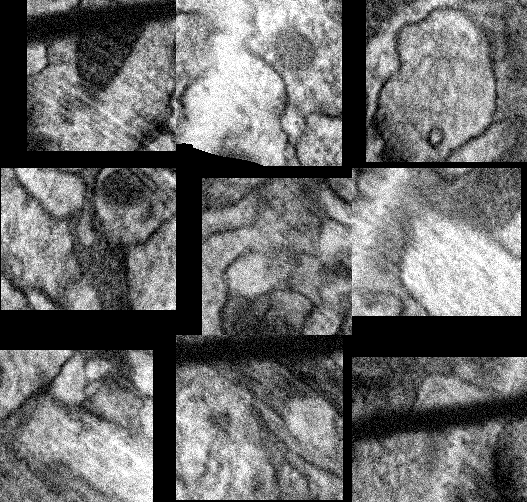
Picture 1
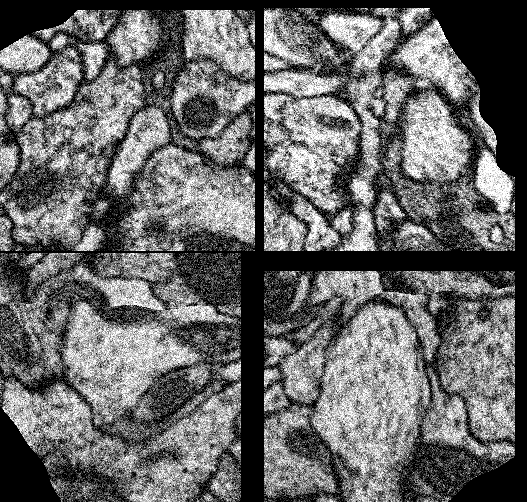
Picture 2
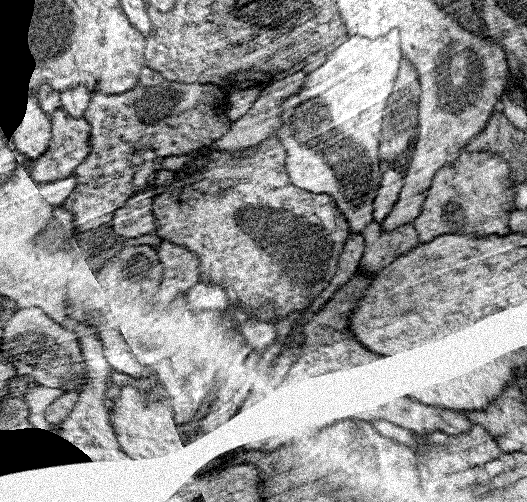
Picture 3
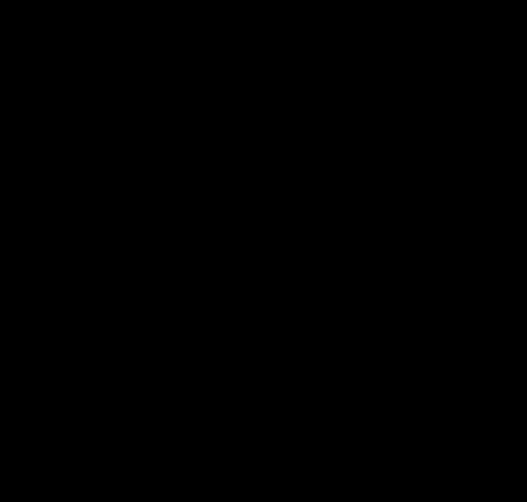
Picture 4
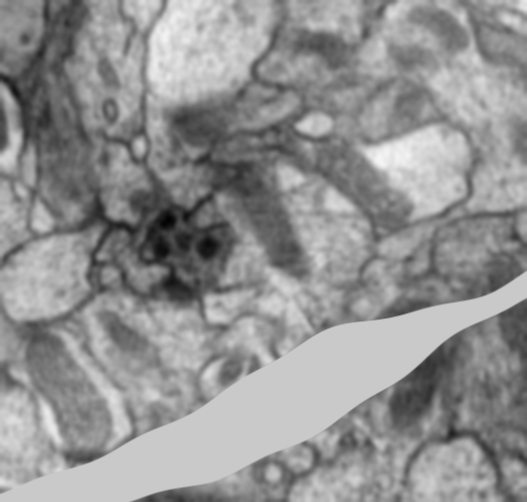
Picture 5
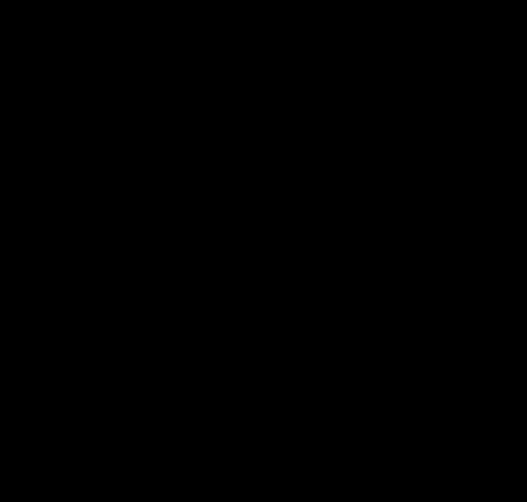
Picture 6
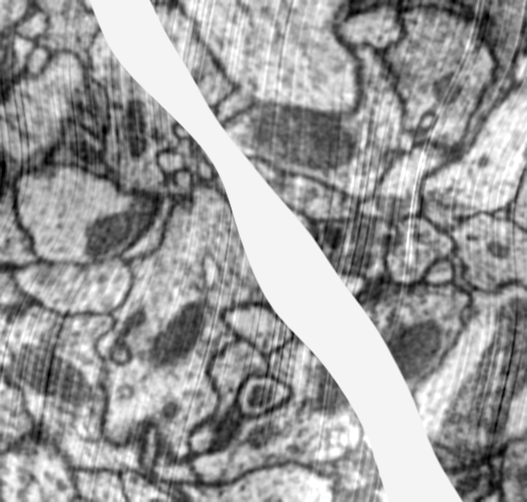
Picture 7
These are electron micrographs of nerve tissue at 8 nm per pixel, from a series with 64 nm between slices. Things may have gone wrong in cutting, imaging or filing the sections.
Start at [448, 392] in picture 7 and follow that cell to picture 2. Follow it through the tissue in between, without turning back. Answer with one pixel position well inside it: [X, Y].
[286, 33]

